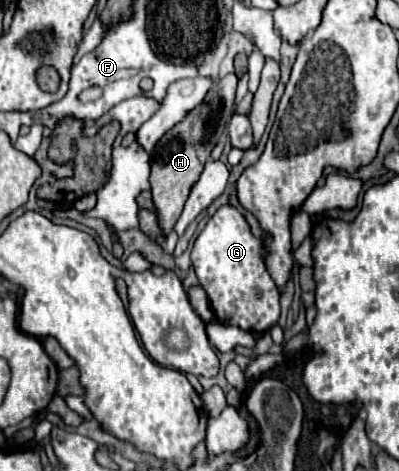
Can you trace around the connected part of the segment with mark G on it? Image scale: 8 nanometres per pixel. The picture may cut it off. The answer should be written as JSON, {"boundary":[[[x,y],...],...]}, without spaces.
{"boundary":[[[221,206],[207,222],[203,232],[197,236],[193,250],[191,250],[191,262],[195,268],[195,274],[199,278],[199,284],[207,292],[209,304],[217,316],[217,322],[223,326],[237,326],[247,332],[269,332],[279,322],[279,288],[275,286],[273,278],[267,272],[265,266],[267,250],[263,246],[263,238],[257,238],[251,234],[251,226],[247,224],[245,216],[233,208],[233,206]]]}

